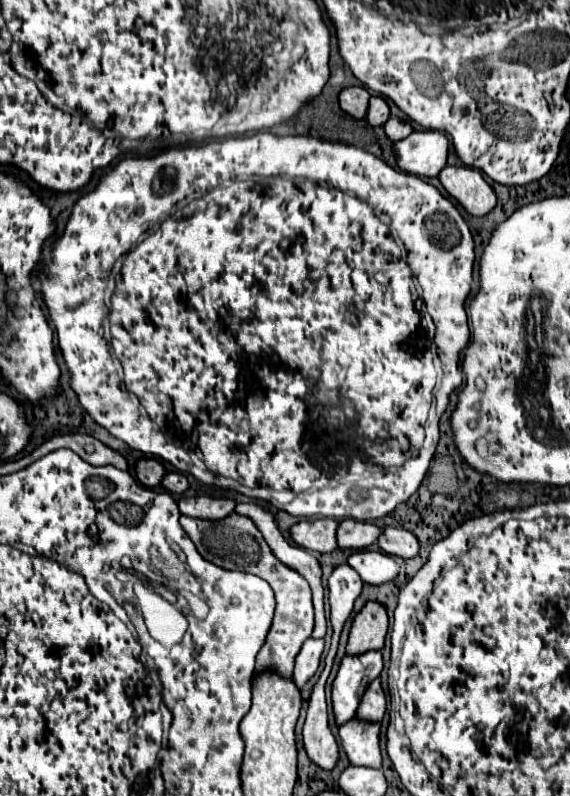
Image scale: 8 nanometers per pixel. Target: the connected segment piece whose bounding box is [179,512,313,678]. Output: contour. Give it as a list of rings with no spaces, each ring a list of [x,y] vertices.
[[[229,514],[221,520],[199,520],[191,516],[181,516],[181,526],[187,532],[187,536],[195,542],[197,550],[207,558],[209,562],[227,568],[227,570],[241,570],[255,574],[269,582],[269,586],[275,592],[275,616],[273,624],[269,628],[269,634],[265,638],[265,644],[261,646],[257,654],[257,672],[261,670],[275,670],[283,678],[289,678],[293,672],[295,656],[301,650],[303,642],[313,632],[313,604],[311,604],[311,588],[307,580],[287,564],[279,562],[279,558],[271,552],[269,544],[265,542],[261,530],[253,524],[249,516],[243,514]]]

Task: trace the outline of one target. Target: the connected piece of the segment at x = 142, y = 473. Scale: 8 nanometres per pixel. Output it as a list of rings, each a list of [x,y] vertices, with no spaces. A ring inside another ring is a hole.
[[[141,458],[135,466],[135,472],[137,472],[137,480],[147,488],[159,486],[165,476],[165,468],[157,458]]]

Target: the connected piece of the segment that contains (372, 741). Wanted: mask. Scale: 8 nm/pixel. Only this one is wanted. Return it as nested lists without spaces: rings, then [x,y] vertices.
[[[351,718],[339,726],[339,738],[351,764],[381,768],[381,724]]]

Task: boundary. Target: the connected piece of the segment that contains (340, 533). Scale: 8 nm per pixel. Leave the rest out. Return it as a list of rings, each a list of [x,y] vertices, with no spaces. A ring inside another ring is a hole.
[[[345,518],[341,520],[337,530],[337,542],[339,542],[339,548],[367,548],[375,544],[381,534],[383,534],[383,528],[371,522]]]

